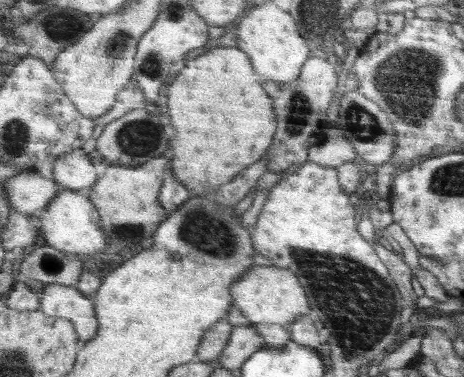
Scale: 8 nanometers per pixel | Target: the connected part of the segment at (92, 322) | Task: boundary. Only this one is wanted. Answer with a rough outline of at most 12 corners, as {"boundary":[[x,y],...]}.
{"boundary":[[46,286],[41,310],[69,318],[87,343],[99,334],[96,302],[77,286]]}

